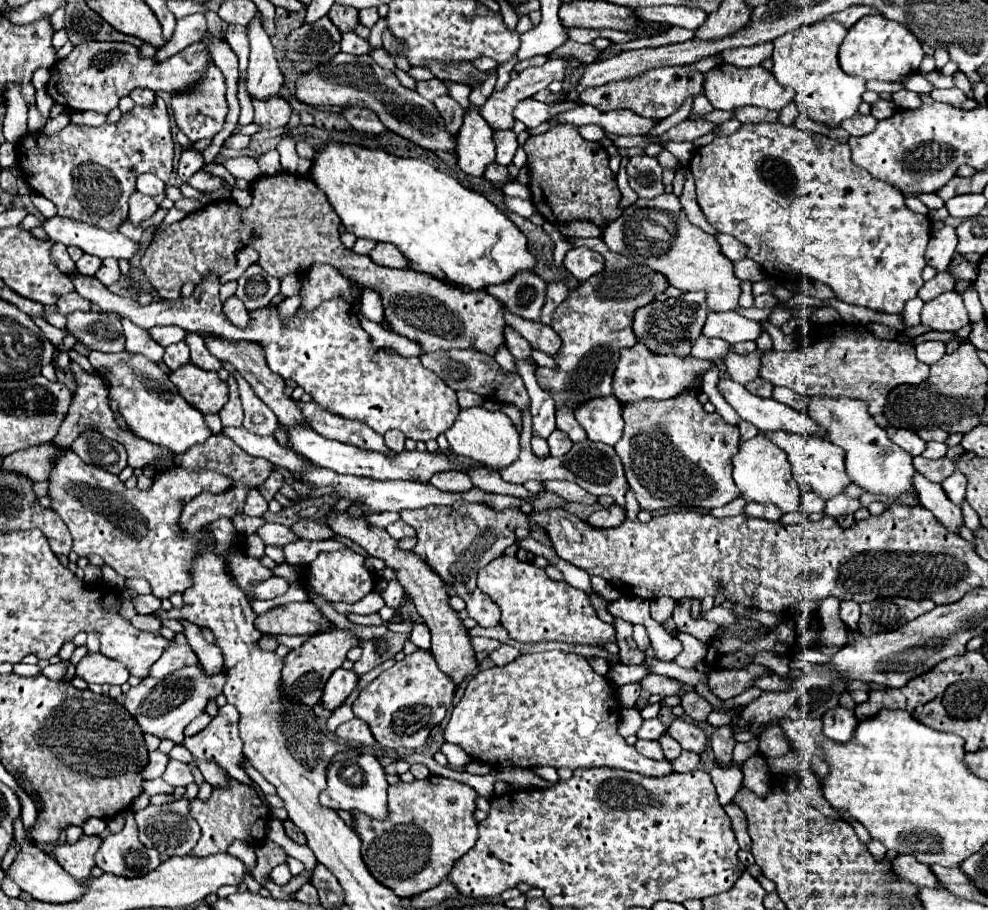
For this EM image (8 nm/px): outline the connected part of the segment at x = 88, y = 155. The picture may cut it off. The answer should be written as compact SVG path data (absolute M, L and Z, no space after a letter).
M157 97L153 107L137 105L133 111L121 115L117 123L105 123L101 127L87 125L67 125L55 135L45 133L27 133L17 141L19 151L19 169L27 185L55 203L57 215L83 221L107 231L115 231L127 219L127 201L135 191L135 181L141 173L155 173L159 179L167 181L173 171L173 139L169 127L169 115L165 101Z

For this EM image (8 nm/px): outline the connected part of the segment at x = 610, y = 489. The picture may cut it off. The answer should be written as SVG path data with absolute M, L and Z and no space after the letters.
M529 410L522 414L522 431L520 433L521 455L517 459L517 463L511 463L509 467L505 467L503 471L499 471L503 481L509 483L525 483L527 479L539 479L539 481L565 480L573 481L577 485L581 485L583 489L591 491L593 495L611 495L615 497L615 501L619 505L625 503L625 489L627 489L627 479L623 475L623 465L621 459L617 457L615 449L605 445L605 443L595 443L595 441L581 441L575 443L569 453L561 455L561 457L547 457L547 459L539 459L533 455L531 449L532 433L532 416Z

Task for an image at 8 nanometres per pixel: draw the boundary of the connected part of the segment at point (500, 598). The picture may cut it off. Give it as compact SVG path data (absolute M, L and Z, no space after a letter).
M501 555L479 569L477 587L487 593L493 603L497 603L501 609L501 625L515 641L567 641L589 643L597 647L607 641L615 641L613 625L607 625L597 617L589 597L583 591L571 587L565 581L549 579L545 569L535 567L533 563Z

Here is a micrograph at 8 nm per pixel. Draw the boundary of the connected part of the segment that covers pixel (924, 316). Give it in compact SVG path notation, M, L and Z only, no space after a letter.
M957 291L943 293L933 301L927 301L921 311L921 323L933 331L957 331L969 325L969 315L963 299Z

